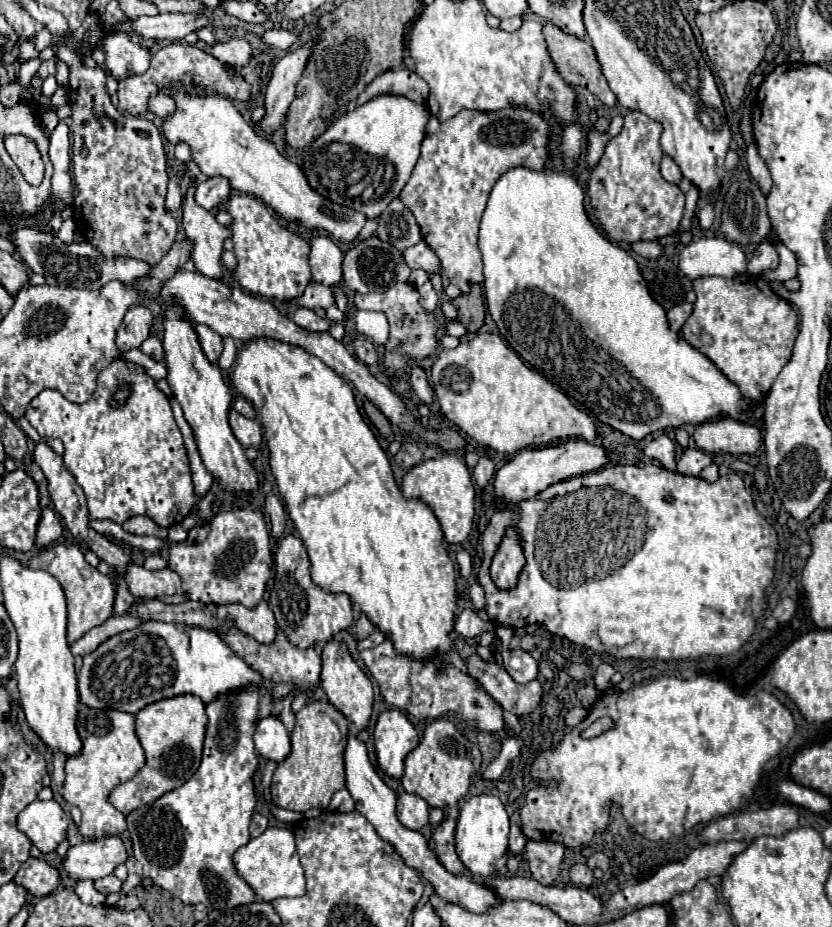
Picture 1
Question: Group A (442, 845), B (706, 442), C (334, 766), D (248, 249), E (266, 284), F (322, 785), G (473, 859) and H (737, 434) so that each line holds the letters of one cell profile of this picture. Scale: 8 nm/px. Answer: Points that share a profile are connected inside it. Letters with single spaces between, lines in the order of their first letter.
A
B H
C F
D E
G

